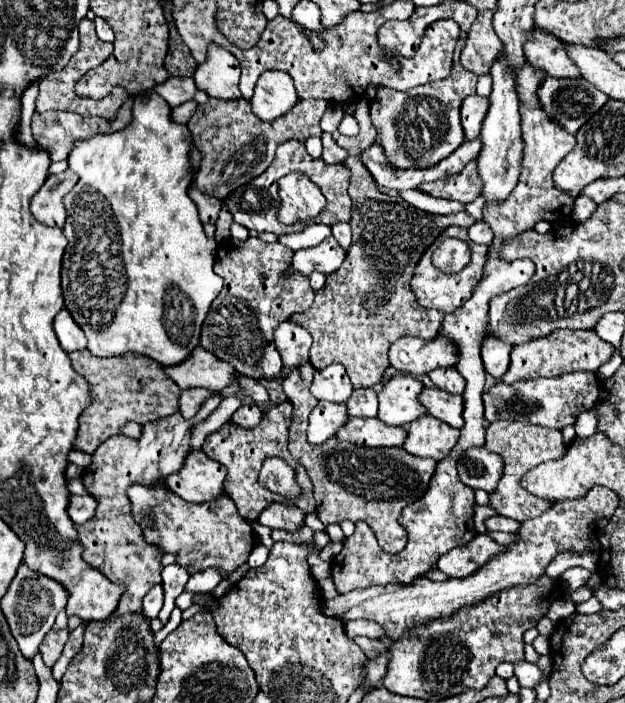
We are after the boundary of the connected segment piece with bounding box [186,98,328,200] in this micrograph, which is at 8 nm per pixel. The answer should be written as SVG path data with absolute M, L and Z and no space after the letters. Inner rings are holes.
M208 98L206 104L196 108L194 116L186 124L192 132L194 146L202 152L202 162L194 178L196 188L224 200L232 190L260 176L270 166L278 144L286 140L306 142L310 136L322 136L320 118L326 106L326 100L298 100L284 116L274 122L262 122L252 114L252 106L244 98L230 102Z

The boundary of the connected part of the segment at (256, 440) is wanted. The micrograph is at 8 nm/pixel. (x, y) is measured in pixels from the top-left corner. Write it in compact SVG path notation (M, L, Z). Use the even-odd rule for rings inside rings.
M286 400L278 406L272 406L256 428L246 430L246 428L226 422L218 432L210 434L202 446L202 452L206 456L210 456L212 460L226 466L228 472L226 472L226 480L224 480L224 492L234 500L240 516L244 516L246 520L256 520L270 502L282 502L282 498L278 494L272 494L270 490L266 490L258 484L258 472L260 472L262 462L268 456L282 456L290 464L298 464L298 460L294 460L292 454L288 452L290 416L292 416L292 404Z

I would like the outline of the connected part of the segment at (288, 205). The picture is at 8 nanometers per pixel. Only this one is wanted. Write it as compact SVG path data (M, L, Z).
M292 172L280 178L280 208L278 220L282 224L296 224L322 212L326 200L320 188L302 172Z

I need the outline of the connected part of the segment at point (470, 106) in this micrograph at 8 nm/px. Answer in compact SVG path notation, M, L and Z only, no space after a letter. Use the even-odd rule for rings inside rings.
M478 94L468 96L460 106L460 122L464 128L464 140L474 140L480 136L480 126L488 110L488 98Z

